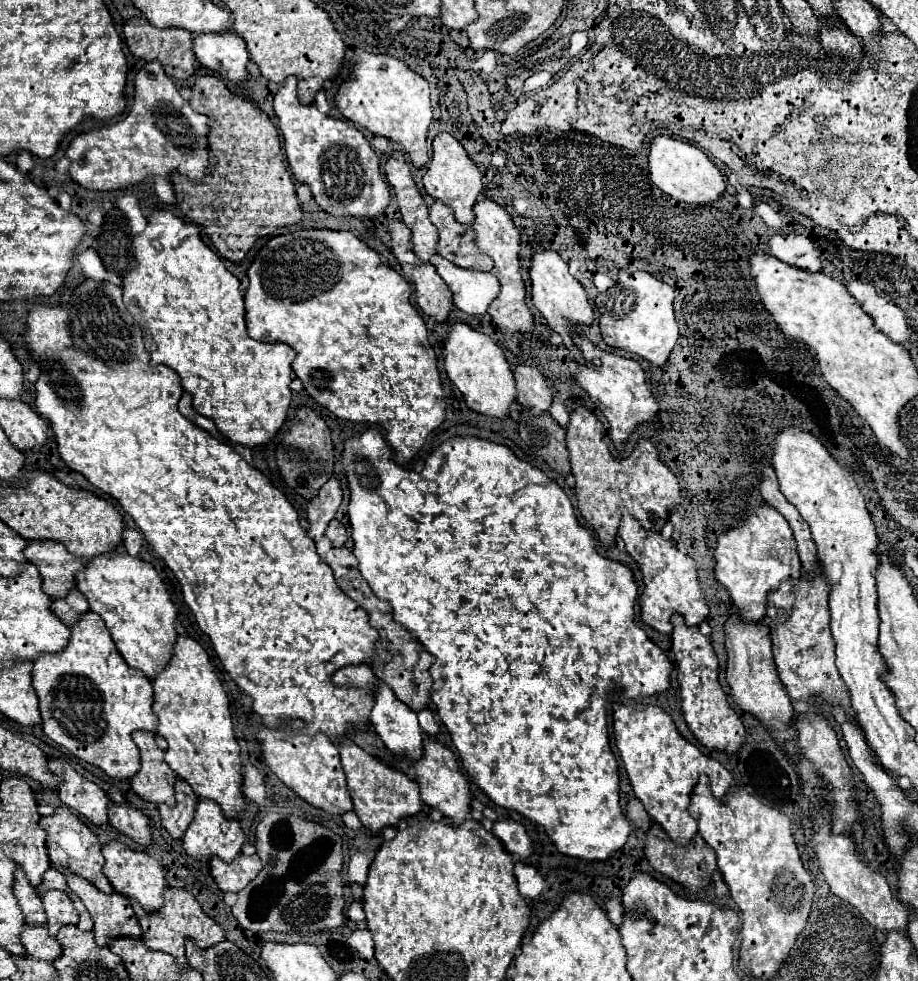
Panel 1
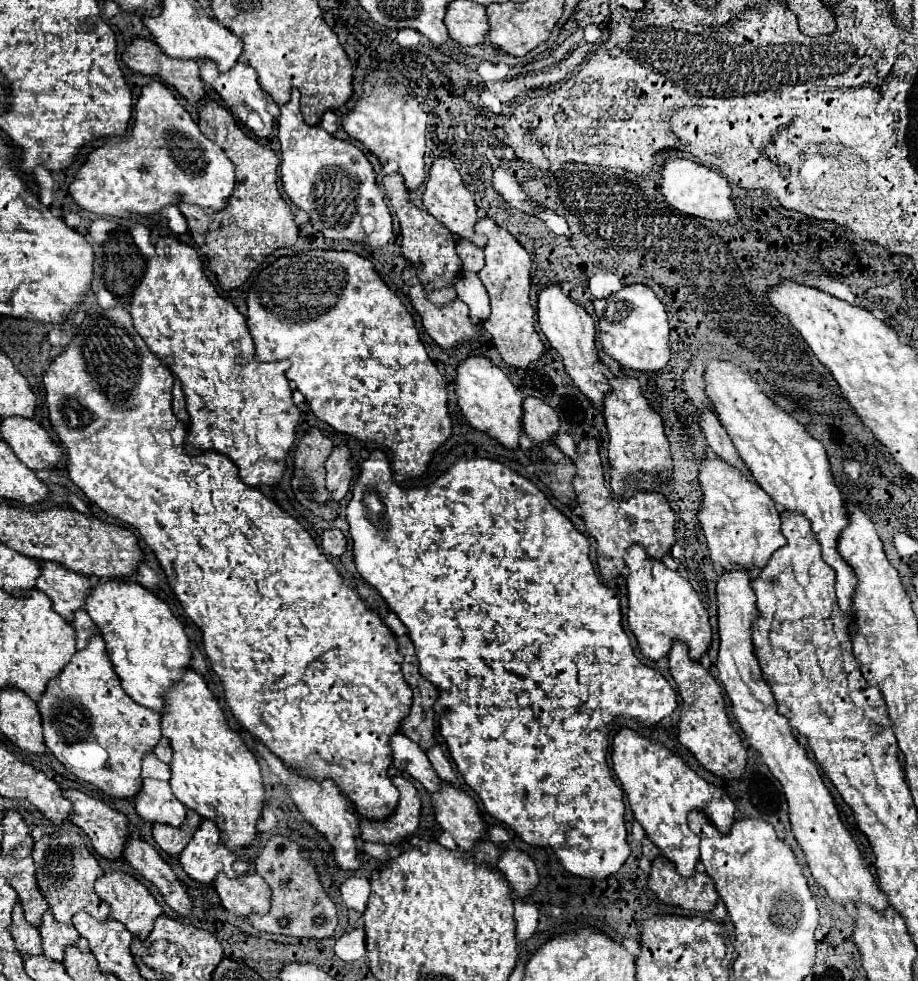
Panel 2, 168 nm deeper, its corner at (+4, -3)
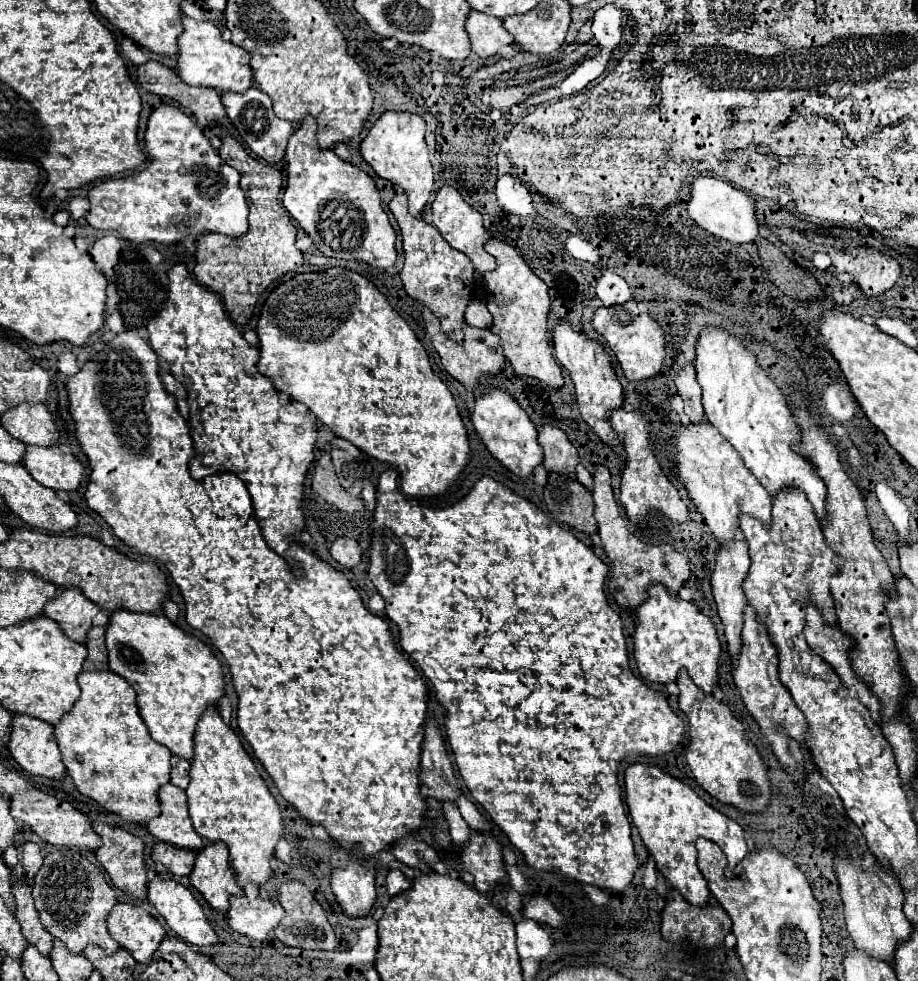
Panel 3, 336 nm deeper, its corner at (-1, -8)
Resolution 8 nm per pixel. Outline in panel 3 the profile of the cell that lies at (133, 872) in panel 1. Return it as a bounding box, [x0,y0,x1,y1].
[108,903,166,963]

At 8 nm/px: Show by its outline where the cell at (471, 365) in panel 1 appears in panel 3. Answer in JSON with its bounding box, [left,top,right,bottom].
[472,389,542,479]

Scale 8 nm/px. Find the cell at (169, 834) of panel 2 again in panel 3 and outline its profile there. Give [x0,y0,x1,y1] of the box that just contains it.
[152,841,196,877]

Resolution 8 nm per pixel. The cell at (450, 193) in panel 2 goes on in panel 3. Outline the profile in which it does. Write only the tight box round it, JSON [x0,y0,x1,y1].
[432,185,496,275]

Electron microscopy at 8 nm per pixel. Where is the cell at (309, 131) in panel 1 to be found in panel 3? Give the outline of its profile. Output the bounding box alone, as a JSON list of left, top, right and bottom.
[282,115,398,269]

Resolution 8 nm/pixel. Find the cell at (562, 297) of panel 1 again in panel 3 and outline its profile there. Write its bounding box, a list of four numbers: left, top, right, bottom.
[552,323,626,461]

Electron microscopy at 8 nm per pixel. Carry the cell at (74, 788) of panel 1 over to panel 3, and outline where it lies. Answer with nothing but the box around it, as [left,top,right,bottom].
[94,823,148,901]

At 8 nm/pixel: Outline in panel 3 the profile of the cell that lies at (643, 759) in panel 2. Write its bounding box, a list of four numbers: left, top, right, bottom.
[624,763,750,907]

